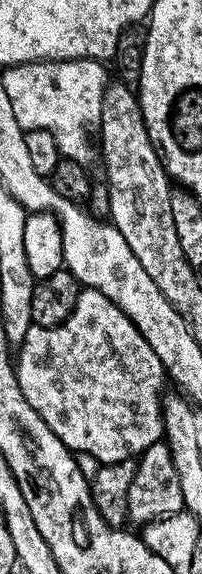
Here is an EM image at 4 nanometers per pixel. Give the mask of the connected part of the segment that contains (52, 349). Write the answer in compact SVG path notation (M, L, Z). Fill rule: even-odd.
M83 288L78 294L72 315L68 315L66 322L57 329L31 325L28 335L24 335L21 345L16 349L16 372L20 391L24 395L24 399L28 399L32 411L36 411L36 415L40 415L40 419L44 419L44 423L48 423L48 427L52 427L54 434L75 454L87 453L95 457L99 463L107 465L137 458L145 449L152 447L152 443L163 440L162 403L164 392L162 393L162 384L167 383L168 374L163 369L156 351L152 351L152 347L148 347L148 339L144 339L144 335L132 323L132 319L128 319L128 315L124 315L124 311L120 307L116 307L116 303L112 303L112 299L108 299L108 295L104 295L100 291Z

